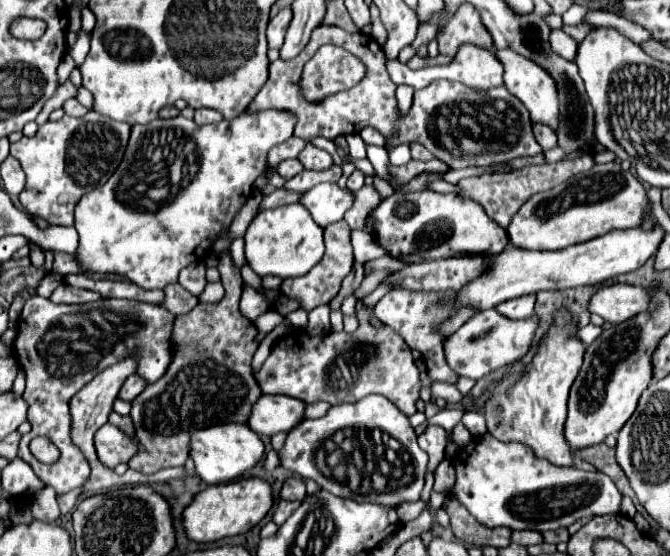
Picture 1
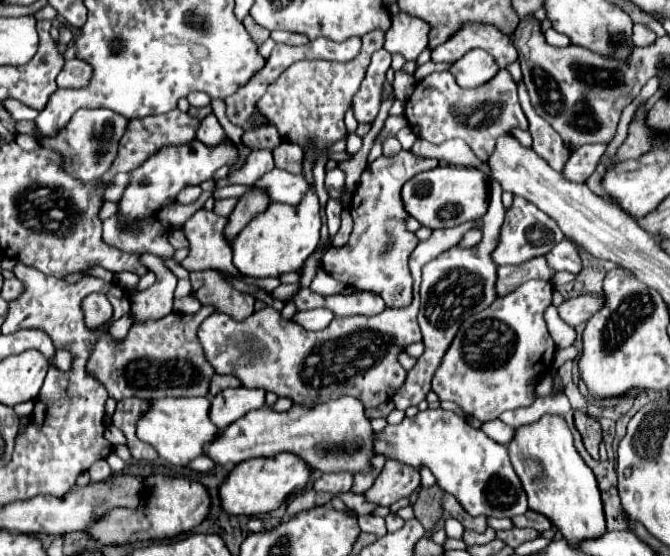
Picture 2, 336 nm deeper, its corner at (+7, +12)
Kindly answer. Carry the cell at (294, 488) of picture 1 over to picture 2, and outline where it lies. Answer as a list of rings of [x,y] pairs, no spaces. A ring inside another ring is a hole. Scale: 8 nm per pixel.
[[[339,472],[339,474],[323,474],[313,482],[313,490],[317,492],[331,492],[331,494],[343,494],[349,492],[353,486],[353,474]]]

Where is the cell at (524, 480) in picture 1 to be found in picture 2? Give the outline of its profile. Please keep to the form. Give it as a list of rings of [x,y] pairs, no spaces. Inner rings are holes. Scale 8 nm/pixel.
[[[427,408],[415,418],[405,418],[397,426],[387,426],[383,432],[377,432],[375,454],[401,460],[417,470],[421,464],[429,466],[441,490],[453,494],[471,516],[483,514],[495,518],[515,518],[529,510],[527,494],[509,462],[507,448],[487,438],[481,430],[469,426],[455,412]]]

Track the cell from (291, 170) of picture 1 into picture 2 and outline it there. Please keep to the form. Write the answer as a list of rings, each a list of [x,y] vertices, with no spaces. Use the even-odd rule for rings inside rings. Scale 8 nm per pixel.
[[[253,150],[245,164],[235,172],[231,174],[229,178],[225,180],[219,180],[217,186],[225,186],[225,184],[245,184],[245,186],[253,186],[263,174],[271,172],[275,168],[275,162],[273,162],[273,154],[269,150]]]

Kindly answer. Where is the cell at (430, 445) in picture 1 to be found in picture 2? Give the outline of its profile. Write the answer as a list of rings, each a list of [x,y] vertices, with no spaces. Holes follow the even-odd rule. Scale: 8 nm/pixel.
[[[387,460],[375,484],[365,492],[367,500],[379,506],[391,506],[393,502],[411,496],[421,484],[419,472],[397,460]]]

